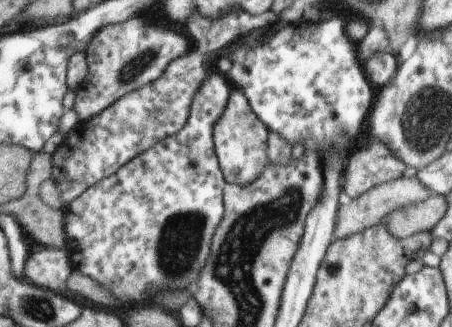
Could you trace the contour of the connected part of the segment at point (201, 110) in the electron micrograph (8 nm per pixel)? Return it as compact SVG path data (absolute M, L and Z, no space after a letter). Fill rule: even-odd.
M220 72L206 73L204 82L198 86L193 100L190 101L188 120L175 135L166 138L166 140L154 145L146 152L134 157L126 165L122 165L112 176L106 177L104 180L100 180L96 184L89 186L76 200L70 201L62 208L63 229L65 230L66 237L64 250L67 252L71 267L74 271L77 270L82 274L88 275L91 279L99 282L101 286L109 288L113 294L113 299L117 302L116 306L122 307L122 304L124 304L124 307L128 308L138 303L152 303L153 297L151 294L156 289L162 289L163 291L169 291L170 289L173 291L186 289L189 286L188 278L186 278L188 268L196 270L196 268L200 268L200 264L205 264L209 254L211 236L213 235L216 225L223 217L222 197L223 186L225 185L225 180L220 172L217 156L214 152L212 127L222 110L224 110L224 105L226 104L227 96L231 88L228 79Z

